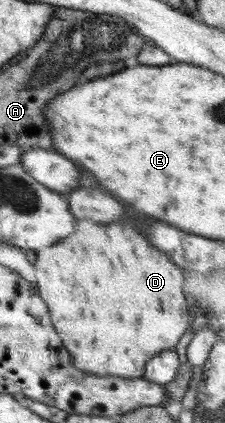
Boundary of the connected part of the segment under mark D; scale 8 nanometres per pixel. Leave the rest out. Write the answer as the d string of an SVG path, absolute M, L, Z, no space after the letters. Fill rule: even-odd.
M77 220L75 233L36 252L35 283L50 309L51 321L67 345L71 364L95 377L143 378L143 369L162 351L175 349L190 326L190 314L183 293L183 269L147 241L131 223L95 225Z

